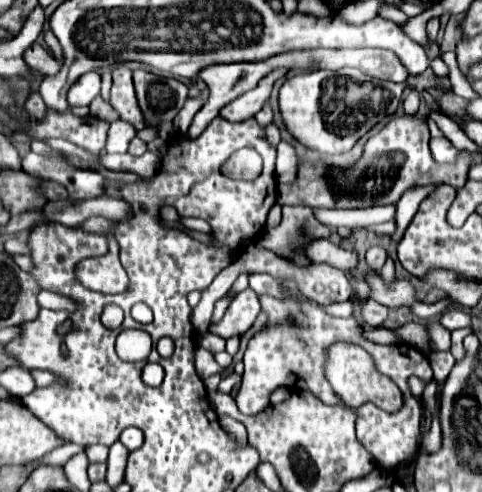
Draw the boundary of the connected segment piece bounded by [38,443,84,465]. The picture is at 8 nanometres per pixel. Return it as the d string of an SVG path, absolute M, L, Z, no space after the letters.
M68 443L68 445L62 445L62 447L52 449L52 453L44 455L42 459L38 459L38 463L46 463L46 465L64 465L64 463L66 463L72 455L76 455L78 451L84 451L84 447L74 445L74 443Z

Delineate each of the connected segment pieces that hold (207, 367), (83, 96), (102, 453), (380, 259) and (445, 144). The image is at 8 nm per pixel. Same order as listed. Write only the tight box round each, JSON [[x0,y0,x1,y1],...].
[[196,347,224,379],[68,71,100,105],[86,445,108,463],[366,247,388,269],[430,137,458,163]]

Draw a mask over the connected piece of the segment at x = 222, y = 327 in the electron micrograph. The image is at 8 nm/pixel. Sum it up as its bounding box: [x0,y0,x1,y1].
[214,288,261,339]

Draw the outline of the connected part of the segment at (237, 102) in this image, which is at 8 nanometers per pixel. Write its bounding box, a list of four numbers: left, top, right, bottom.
[220,69,290,123]

